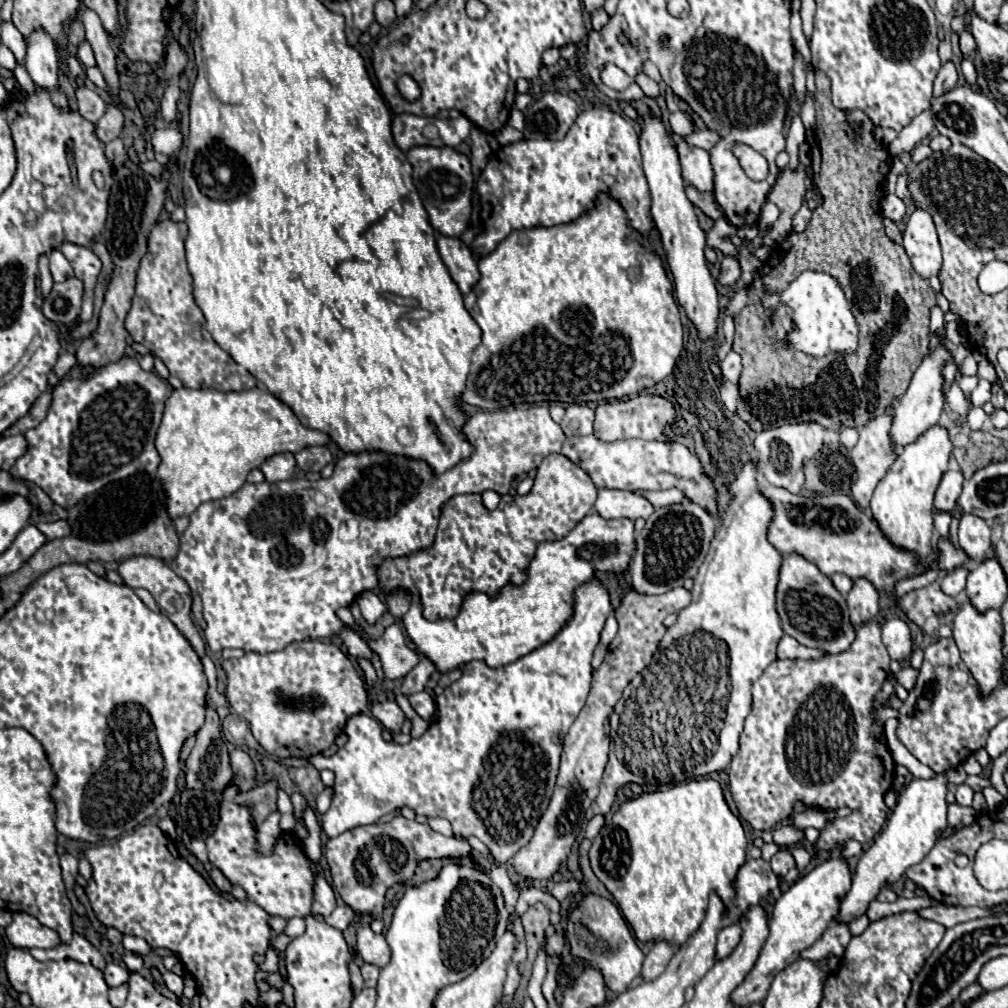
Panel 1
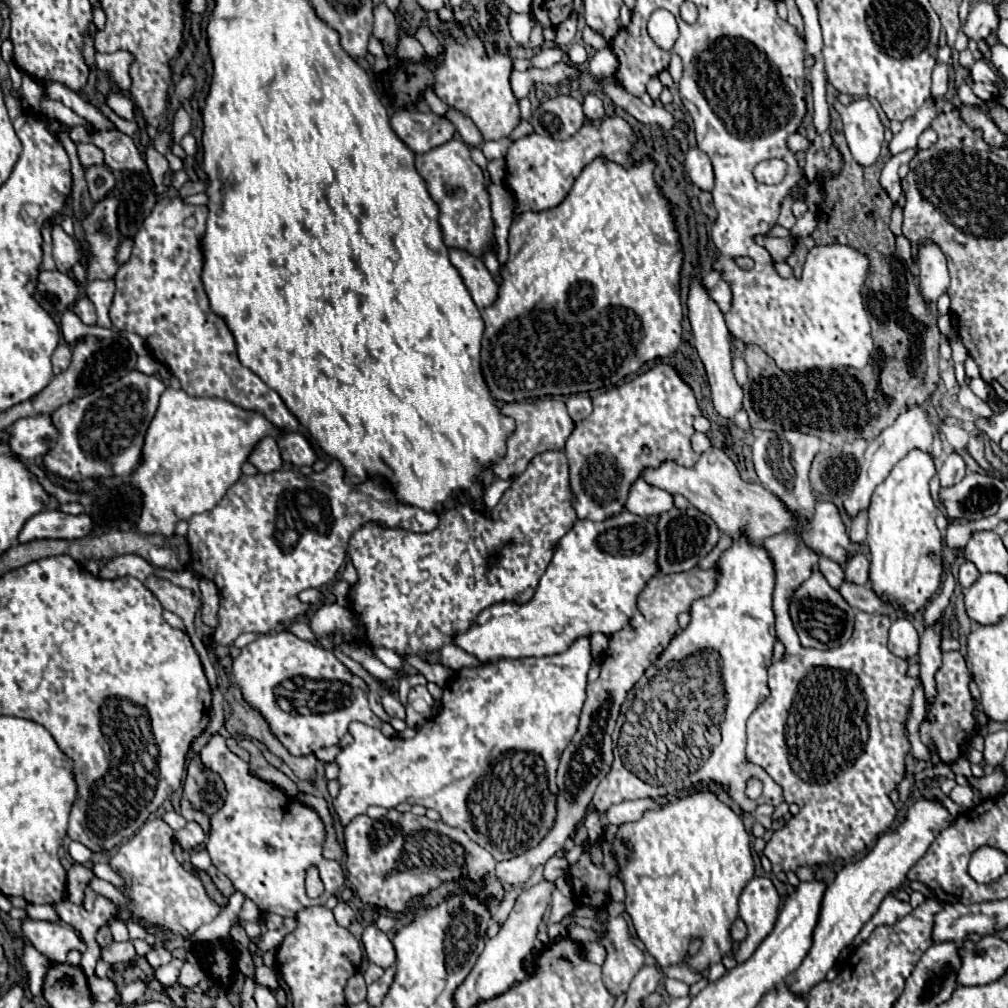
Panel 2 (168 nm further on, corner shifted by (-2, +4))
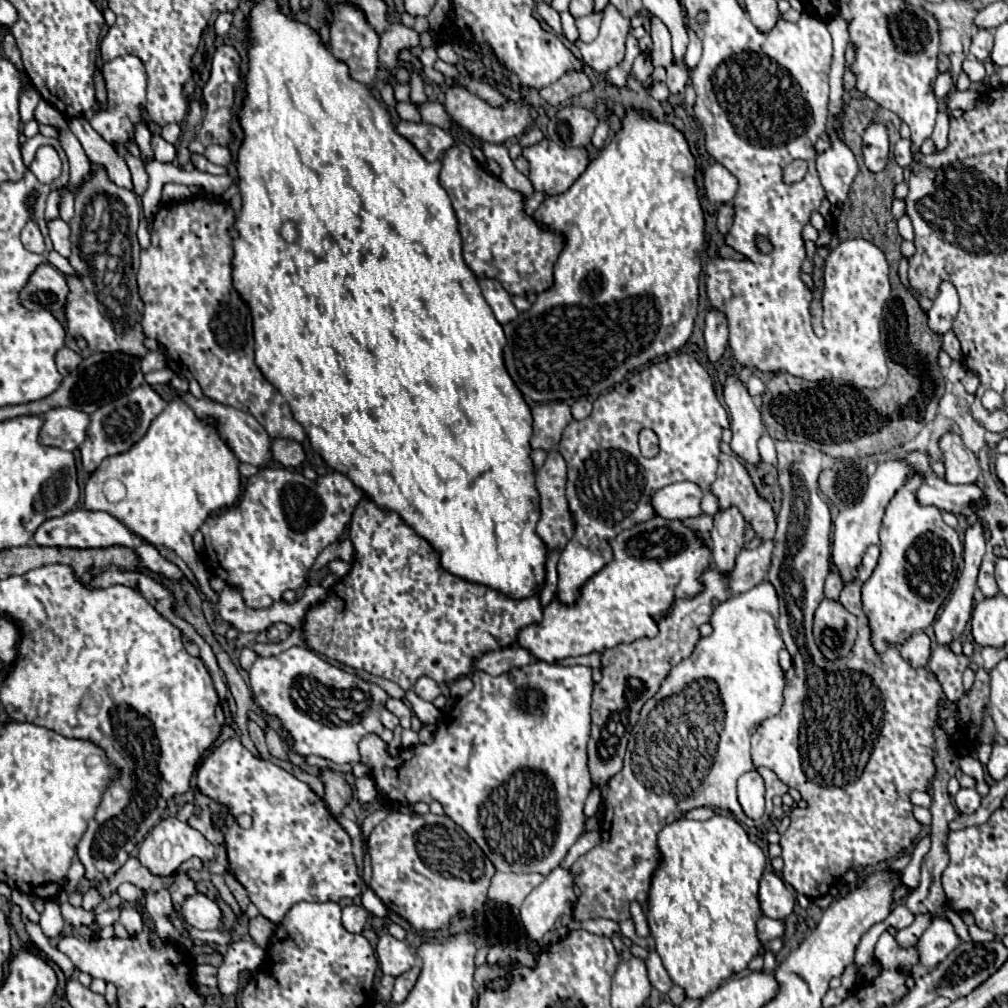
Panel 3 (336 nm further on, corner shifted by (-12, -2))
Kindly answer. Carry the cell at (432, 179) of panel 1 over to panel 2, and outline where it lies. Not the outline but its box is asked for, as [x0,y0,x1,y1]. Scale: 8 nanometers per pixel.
[416,139,498,257]

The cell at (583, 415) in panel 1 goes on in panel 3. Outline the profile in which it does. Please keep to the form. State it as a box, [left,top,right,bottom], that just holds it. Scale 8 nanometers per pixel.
[572,399,592,419]

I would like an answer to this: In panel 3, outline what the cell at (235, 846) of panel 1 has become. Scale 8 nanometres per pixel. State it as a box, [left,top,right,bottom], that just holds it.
[196,737,362,925]

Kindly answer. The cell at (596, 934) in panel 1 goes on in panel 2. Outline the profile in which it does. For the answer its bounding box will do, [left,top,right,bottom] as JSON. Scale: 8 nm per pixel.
[600,917,644,997]

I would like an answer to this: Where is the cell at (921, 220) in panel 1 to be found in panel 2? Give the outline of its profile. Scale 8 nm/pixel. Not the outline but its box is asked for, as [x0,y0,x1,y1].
[918,241,950,303]

